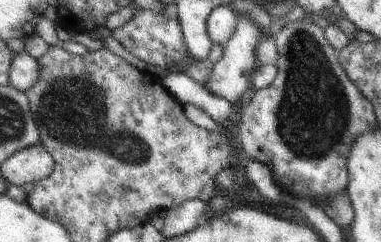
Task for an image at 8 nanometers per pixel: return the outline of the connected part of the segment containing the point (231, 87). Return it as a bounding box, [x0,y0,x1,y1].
[204,16,263,103]

